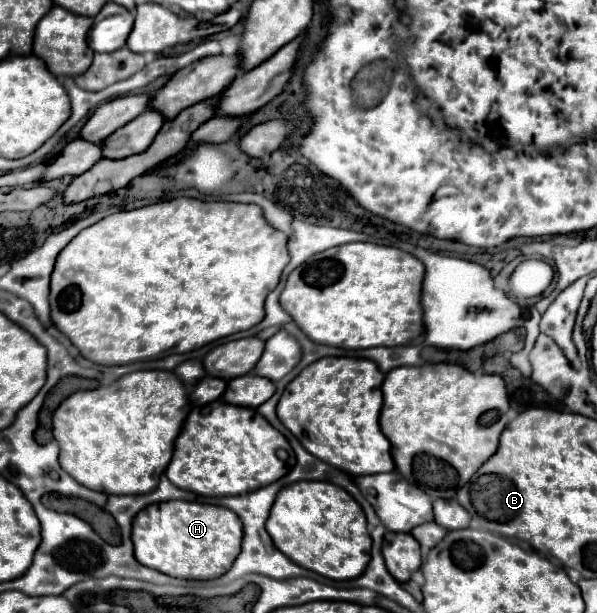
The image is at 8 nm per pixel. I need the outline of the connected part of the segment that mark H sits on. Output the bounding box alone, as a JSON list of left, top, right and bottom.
[133,502,243,580]

